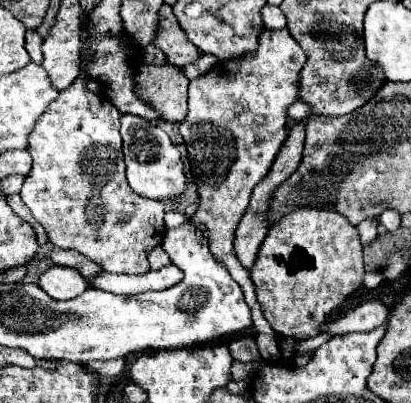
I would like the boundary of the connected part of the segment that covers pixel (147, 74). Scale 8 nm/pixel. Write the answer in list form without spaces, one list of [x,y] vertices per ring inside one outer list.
[[[138,66],[136,94],[150,104],[160,120],[184,122],[188,112],[188,80],[174,66]]]

